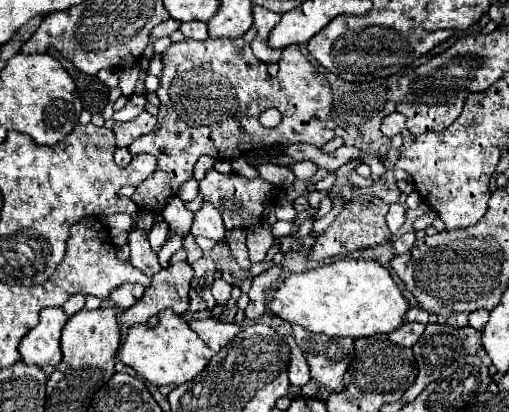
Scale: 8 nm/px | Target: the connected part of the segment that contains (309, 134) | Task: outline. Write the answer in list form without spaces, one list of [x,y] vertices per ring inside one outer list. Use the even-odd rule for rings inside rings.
[[[251,27],[237,39],[185,39],[181,43],[171,43],[163,53],[165,67],[161,73],[161,85],[155,91],[161,99],[157,127],[135,139],[129,147],[131,155],[151,153],[157,157],[157,171],[131,195],[141,211],[163,211],[167,199],[177,193],[179,185],[193,177],[193,167],[201,155],[227,159],[291,143],[323,147],[335,137],[337,125],[331,117],[333,91],[327,79],[309,63],[297,45],[283,49],[279,75],[269,77],[265,63],[251,51],[255,35],[255,27]],[[269,107],[279,109],[283,115],[275,129],[265,129],[259,123],[261,111]]]

